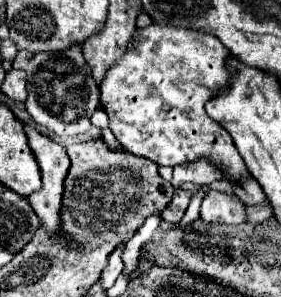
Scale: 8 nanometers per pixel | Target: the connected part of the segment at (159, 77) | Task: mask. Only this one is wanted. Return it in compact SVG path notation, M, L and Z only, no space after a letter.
M150 23L148 27L136 27L128 49L108 75L104 75L104 83L100 83L100 107L108 113L110 129L118 141L118 145L134 155L142 155L158 165L180 165L184 161L196 161L198 157L212 157L216 163L224 165L224 171L232 177L248 177L248 169L234 147L230 133L220 127L214 119L208 117L204 111L204 103L214 97L220 89L228 85L228 69L226 59L230 51L224 45L208 35L200 33L198 29L176 29L172 25L156 25Z

